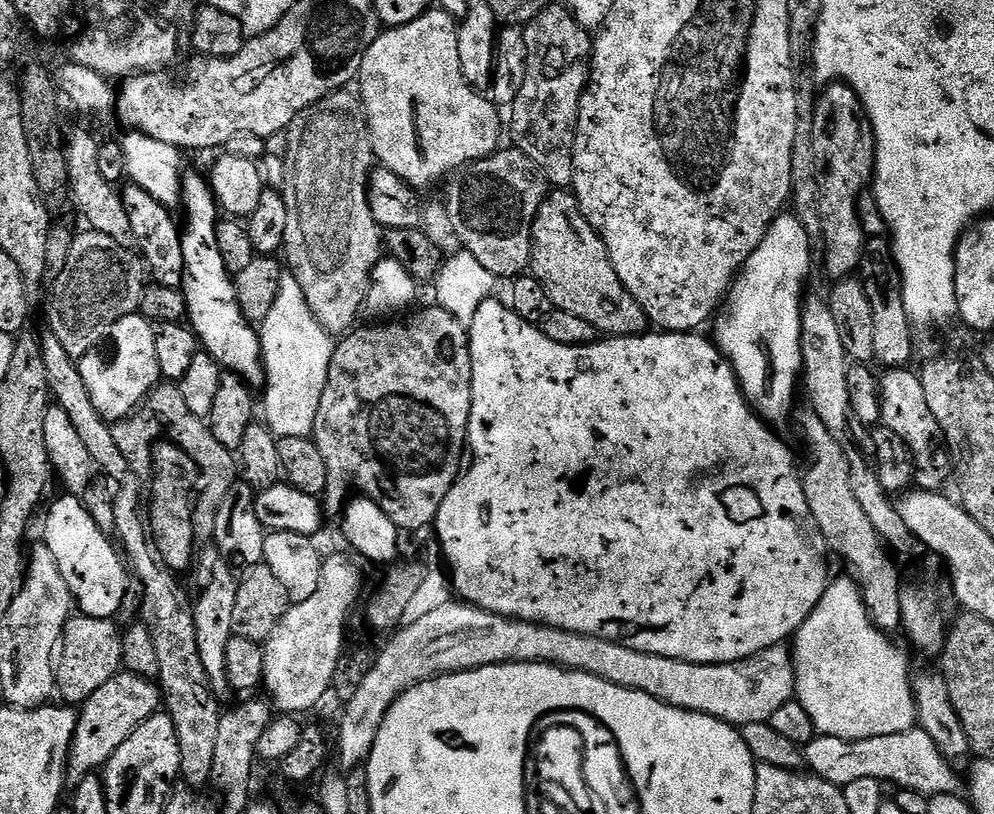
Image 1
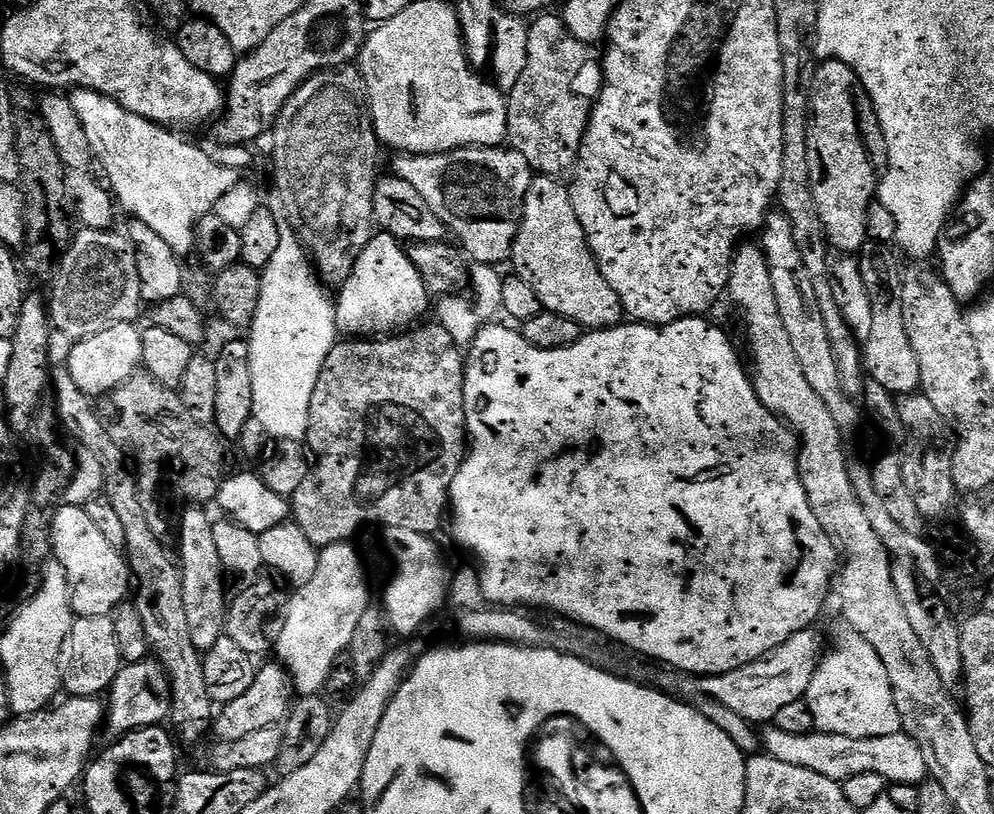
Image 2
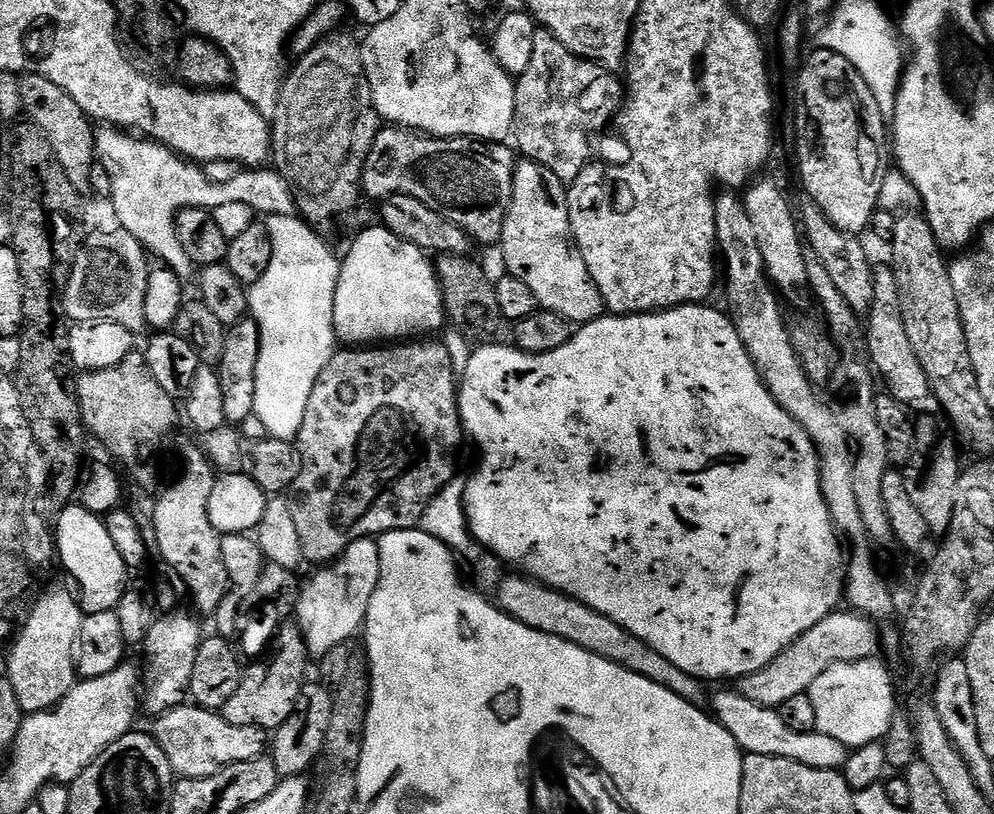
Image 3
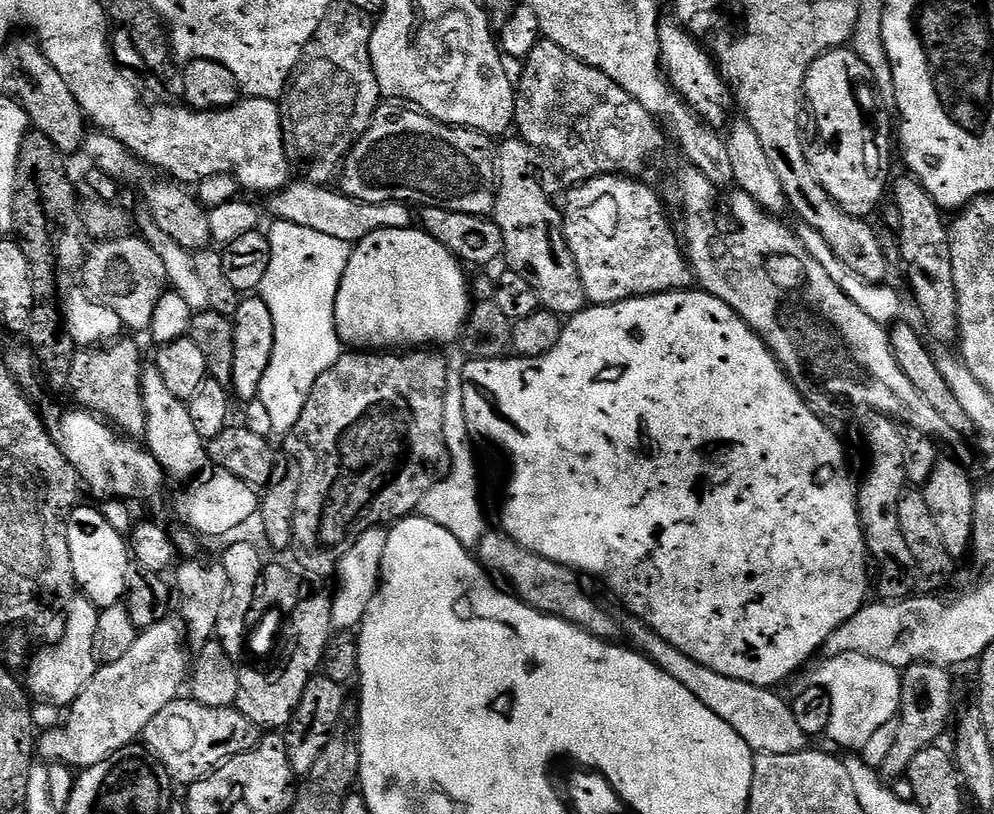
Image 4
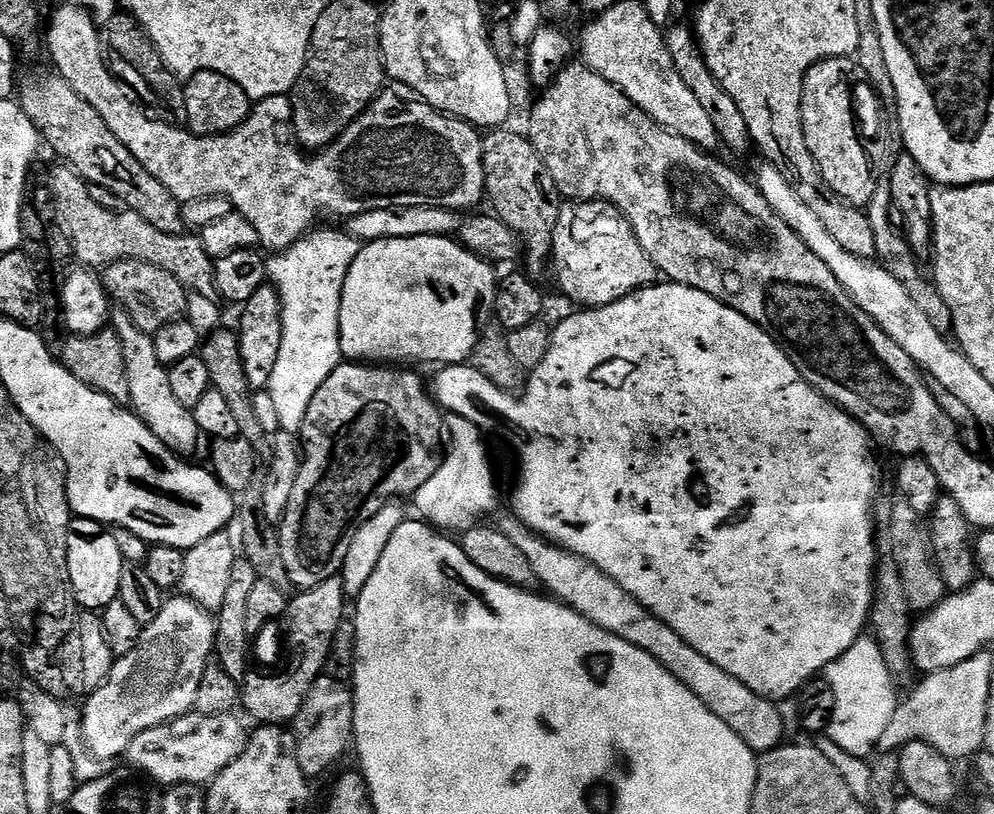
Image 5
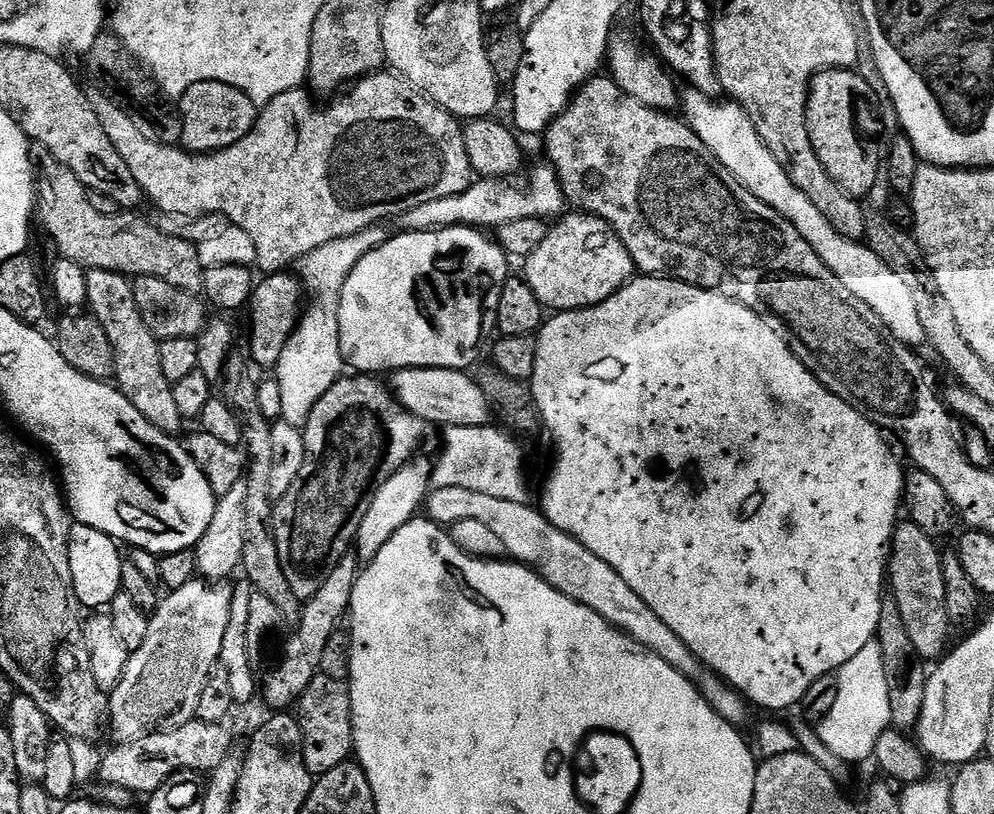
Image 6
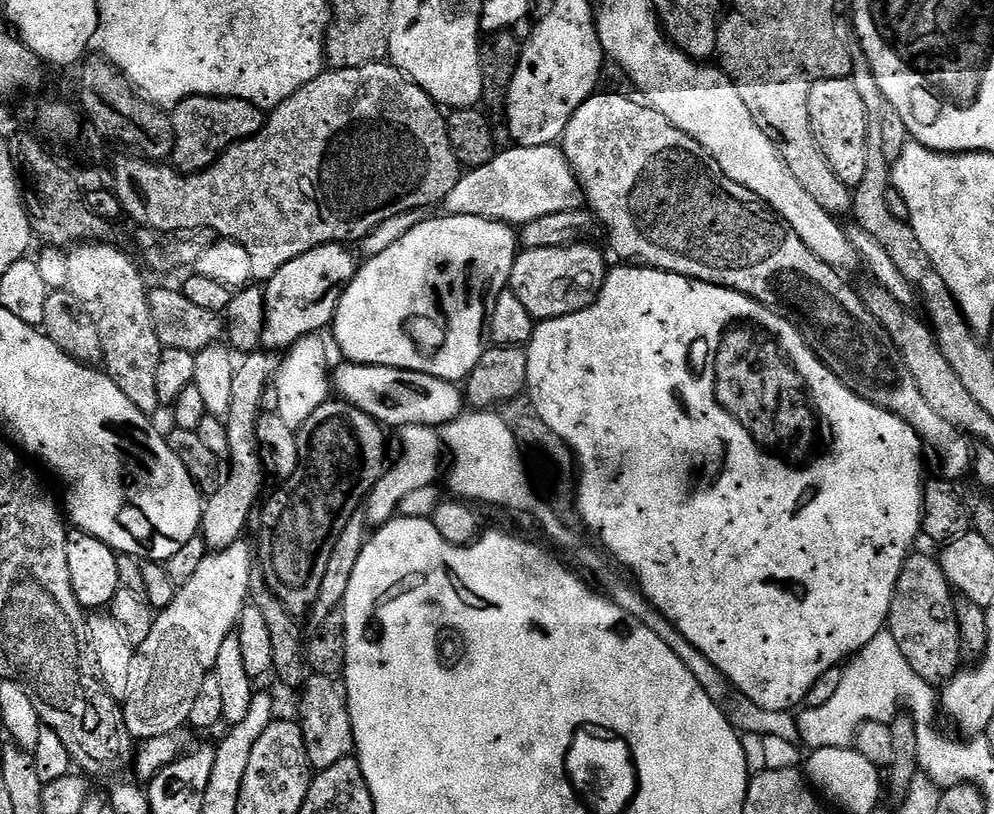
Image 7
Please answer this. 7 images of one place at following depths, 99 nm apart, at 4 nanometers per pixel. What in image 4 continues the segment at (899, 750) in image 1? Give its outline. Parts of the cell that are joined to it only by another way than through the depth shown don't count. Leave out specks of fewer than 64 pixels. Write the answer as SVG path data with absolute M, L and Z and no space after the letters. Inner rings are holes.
M633 616L627 619L625 624L623 621L622 628L632 638L631 643L664 673L686 686L686 690L690 690L690 694L694 694L694 698L698 698L702 706L710 706L710 710L714 710L714 714L718 714L722 722L730 725L751 746L753 753L794 754L809 747L809 736L802 730L802 726L798 726L798 722L794 722L791 703L783 696L784 701L779 696L779 691L726 678L726 674L718 674L718 670L710 670L709 667L702 666L702 662L696 662L694 658L682 654L643 620Z

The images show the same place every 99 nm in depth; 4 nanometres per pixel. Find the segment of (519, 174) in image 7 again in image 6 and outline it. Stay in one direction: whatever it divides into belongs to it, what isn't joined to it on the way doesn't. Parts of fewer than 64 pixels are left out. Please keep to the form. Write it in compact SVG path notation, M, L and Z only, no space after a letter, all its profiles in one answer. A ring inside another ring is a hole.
M550 166L536 168L532 172L532 184L519 188L507 179L477 179L462 194L450 194L450 198L438 198L438 202L422 202L414 210L399 217L399 227L405 232L434 232L437 228L479 228L495 230L501 224L522 218L549 218L566 208L564 191L556 171Z

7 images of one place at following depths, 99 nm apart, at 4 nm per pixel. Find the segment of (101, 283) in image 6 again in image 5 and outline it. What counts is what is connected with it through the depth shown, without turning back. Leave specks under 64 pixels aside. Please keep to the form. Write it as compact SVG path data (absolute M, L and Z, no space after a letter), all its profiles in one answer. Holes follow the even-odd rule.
M123 310L111 313L110 328L111 331L118 334L119 341L122 342L123 358L127 366L127 381L130 382L129 403L133 412L168 449L179 456L191 456L190 454L195 452L199 440L202 440L202 433L196 419L193 418L191 409L182 406L182 402L175 397L174 390L170 385L168 368L158 358L155 339L149 333L137 328L136 323L130 318L130 314Z

